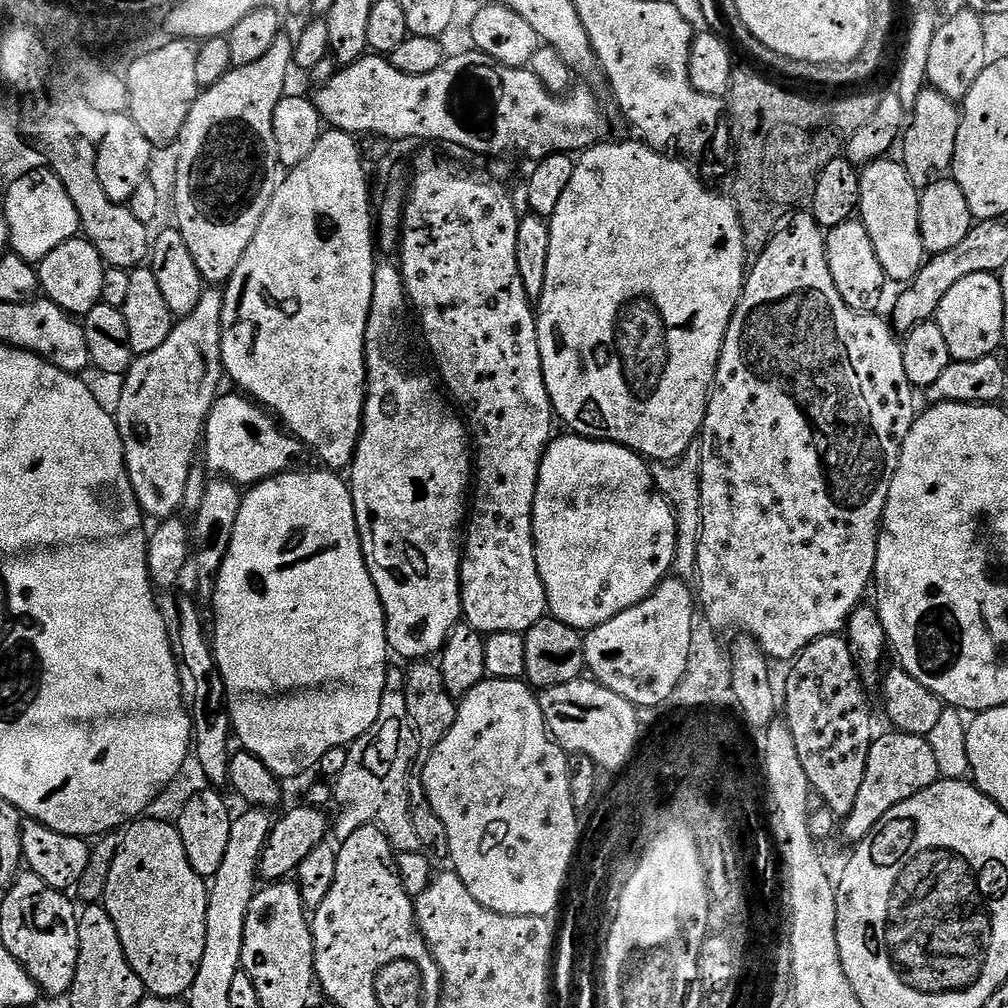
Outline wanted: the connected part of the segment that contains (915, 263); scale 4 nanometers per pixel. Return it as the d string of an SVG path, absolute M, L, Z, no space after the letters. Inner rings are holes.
M892 159L875 160L872 164L863 165L858 216L870 234L870 242L874 242L874 254L878 254L885 277L889 281L910 282L918 275L926 259L918 222L920 192L914 182L910 182L903 163Z

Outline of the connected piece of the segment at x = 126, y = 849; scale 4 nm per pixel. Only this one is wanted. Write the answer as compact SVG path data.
M140 818L123 833L114 866L110 866L110 882L106 882L102 903L110 918L114 918L118 942L122 942L134 974L142 978L145 993L175 1000L190 992L205 953L208 891L205 877L199 876L190 866L190 858L186 858L186 846L182 846L180 829L175 823Z

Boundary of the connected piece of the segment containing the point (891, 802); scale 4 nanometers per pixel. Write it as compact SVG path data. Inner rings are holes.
M888 730L885 736L877 735L870 746L870 758L866 758L866 778L862 778L854 808L842 820L849 845L859 844L886 814L890 814L890 810L894 810L894 806L906 802L906 798L914 798L914 794L926 790L939 779L937 759L927 738L895 730Z

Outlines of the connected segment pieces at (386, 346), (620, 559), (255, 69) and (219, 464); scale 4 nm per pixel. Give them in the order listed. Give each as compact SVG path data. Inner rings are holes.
M384 262L377 263L376 273L374 274L374 298L370 306L370 318L366 326L366 342L364 343L364 355L368 361L368 383L364 394L364 421L362 422L356 453L352 459L350 487L352 489L354 518L358 526L362 554L366 566L370 570L370 578L378 590L378 598L382 602L388 647L395 655L397 652L402 659L408 660L407 662L424 662L444 651L444 644L447 642L448 636L462 620L460 557L462 555L462 529L466 524L466 509L470 504L470 489L474 484L474 448L470 443L467 423L457 415L453 405L442 395L441 389L439 387L436 389L432 385L430 377L419 376L416 372L407 372L404 369L403 362L400 361L400 328L396 325L396 316L402 315L406 310L409 311L409 308L408 291L404 288L404 275L400 272L399 267L392 265L391 268L390 265L384 264Z
M557 435L549 443L542 458L542 466L538 470L538 486L534 490L534 510L532 511L532 533L536 547L538 574L542 578L542 586L546 590L548 599L548 612L555 619L566 622L566 626L591 630L597 628L602 622L610 622L610 618L622 614L622 610L630 610L630 606L645 600L671 573L668 571L671 570L672 563L676 560L678 529L672 507L668 505L663 494L656 489L656 485L652 482L652 469L639 452L632 452L621 444L612 444L608 440L587 440L585 436L564 435L568 436Z
M281 34L274 38L274 44L266 54L262 54L262 58L258 58L258 62L250 62L250 66L241 68L234 66L221 80L214 82L214 86L203 89L186 118L186 126L182 126L175 149L174 224L180 229L182 238L186 238L190 254L194 254L198 274L202 274L209 285L227 284L234 270L238 270L238 262L242 262L242 254L246 254L246 246L250 246L250 238L254 238L254 230L258 230L258 222L262 222L262 214L266 214L266 206L270 206L270 198L276 191L276 168L280 159L274 142L274 106L278 106L286 94L287 88L284 87L288 84L288 67L291 69L294 64L292 55L295 49L291 35Z
M243 394L235 395L217 396L208 420L204 423L202 456L207 471L234 484L255 486L299 465L296 463L299 462L300 455L306 452L305 445L281 427L276 417L261 408L255 400Z

